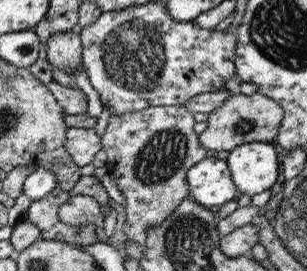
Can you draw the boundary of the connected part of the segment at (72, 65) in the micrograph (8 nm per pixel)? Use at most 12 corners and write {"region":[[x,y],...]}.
{"region":[[74,30],[46,39],[46,62],[72,75],[81,61]]}

